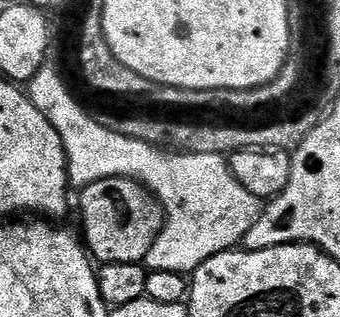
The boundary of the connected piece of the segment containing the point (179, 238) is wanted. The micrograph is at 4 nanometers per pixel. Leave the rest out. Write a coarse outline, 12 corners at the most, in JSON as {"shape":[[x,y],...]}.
{"shape":[[61,74],[28,81],[69,183],[123,176],[164,209],[144,261],[193,274],[241,245],[260,201],[226,156],[105,128]]}

